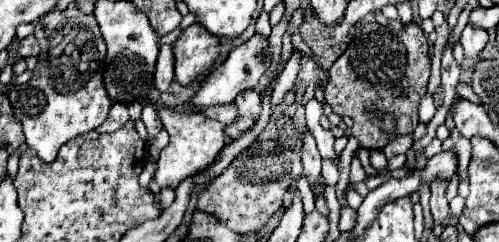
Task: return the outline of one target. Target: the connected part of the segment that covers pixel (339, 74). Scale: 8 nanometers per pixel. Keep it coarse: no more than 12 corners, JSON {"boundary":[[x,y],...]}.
{"boundary":[[362,23],[324,97],[368,151],[390,141],[364,109],[418,125],[430,43],[416,23]]}

